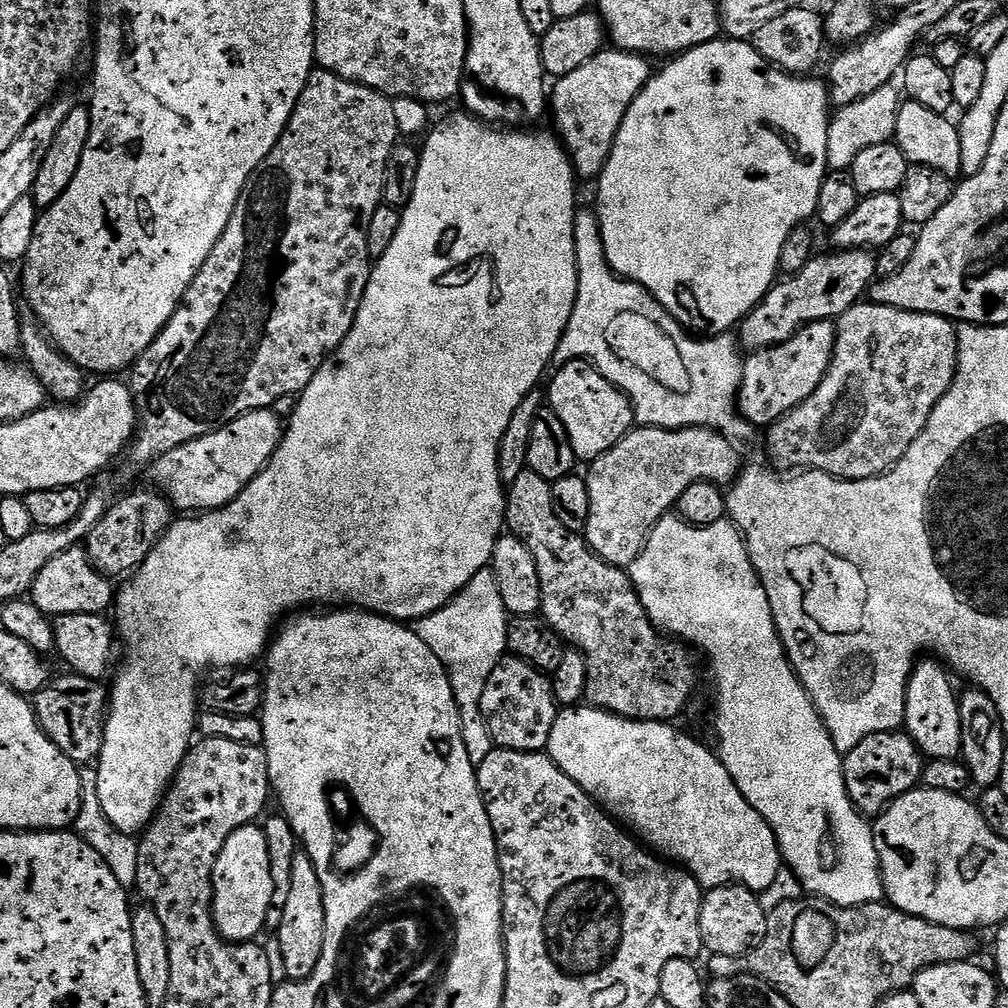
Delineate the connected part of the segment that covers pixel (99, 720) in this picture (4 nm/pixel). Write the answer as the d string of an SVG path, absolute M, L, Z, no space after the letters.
M75 674L67 675L61 680L53 679L46 687L36 692L36 721L50 738L50 742L54 742L54 746L58 746L62 754L66 754L66 758L70 758L78 766L88 766L100 759L104 727L108 722L110 692L99 680Z

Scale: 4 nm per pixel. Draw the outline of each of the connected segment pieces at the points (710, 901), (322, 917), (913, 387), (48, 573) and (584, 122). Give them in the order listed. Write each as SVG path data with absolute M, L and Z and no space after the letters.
M724 884L721 888L710 888L705 891L700 915L700 933L705 949L712 956L745 956L747 952L757 948L768 933L768 914L759 905L759 895L751 892L742 884Z
M298 850L292 859L290 894L282 914L282 926L274 934L275 940L281 944L285 974L292 982L305 980L314 974L314 966L318 966L318 958L322 958L322 946L326 942L326 906L321 877L316 869L316 860L304 852L307 851Z
M871 302L855 304L853 308L846 310L846 314L838 317L835 325L836 345L832 361L826 370L826 378L822 378L818 390L814 390L814 394L810 394L810 398L806 398L806 402L802 402L797 408L787 412L782 419L767 429L769 456L767 459L780 470L785 470L784 468L792 468L788 470L815 470L830 474L837 480L869 480L875 476L883 476L888 469L893 468L903 458L906 450L910 450L914 438L918 438L918 434L922 434L934 406L938 406L938 402L950 390L952 380L956 376L956 359L960 353L956 337L957 325L946 316L926 314L925 312L902 312L899 308Z
M77 546L67 548L58 558L50 558L46 566L42 566L42 574L34 578L34 586L30 593L32 603L38 606L49 618L66 614L104 614L113 607L113 581L100 573L90 562L87 551Z
M605 50L590 58L586 66L578 66L574 74L555 81L556 89L550 92L550 116L552 112L558 139L571 158L577 177L599 177L606 166L626 110L630 110L634 98L654 75L654 68L648 64L651 63L637 52Z

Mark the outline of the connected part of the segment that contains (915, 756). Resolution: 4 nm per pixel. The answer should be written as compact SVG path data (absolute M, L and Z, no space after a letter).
M897 730L862 738L854 750L846 753L843 762L850 802L861 816L875 818L882 815L899 796L905 796L921 783L926 760L907 731Z

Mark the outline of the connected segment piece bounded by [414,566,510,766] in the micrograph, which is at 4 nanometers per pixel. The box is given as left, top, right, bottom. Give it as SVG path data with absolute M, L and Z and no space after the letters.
M489 566L478 570L478 574L474 574L474 578L470 578L470 582L466 582L463 590L446 602L446 606L434 610L434 614L426 614L414 624L418 638L422 638L434 654L438 654L438 662L442 662L448 672L460 711L466 754L470 754L470 762L477 766L486 762L486 754L490 754L494 747L482 714L482 694L486 690L486 682L490 682L490 674L494 674L494 666L498 666L508 652L509 623L510 614L506 610L506 602L502 602L498 578Z

